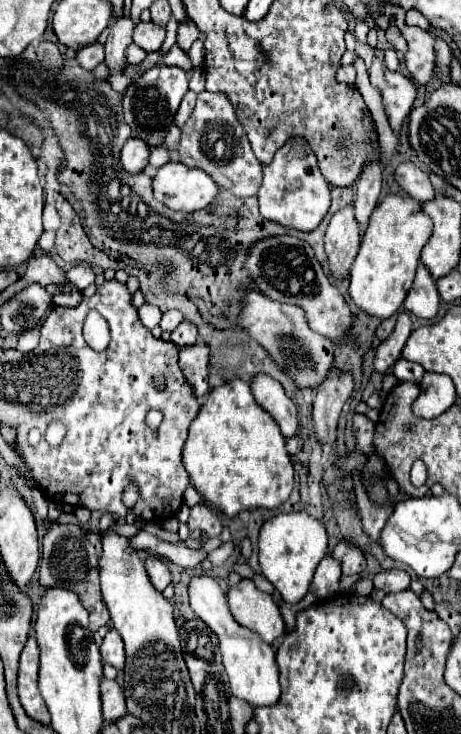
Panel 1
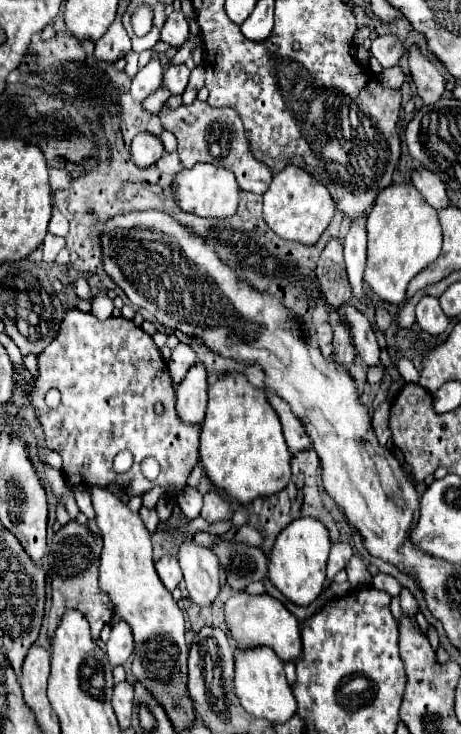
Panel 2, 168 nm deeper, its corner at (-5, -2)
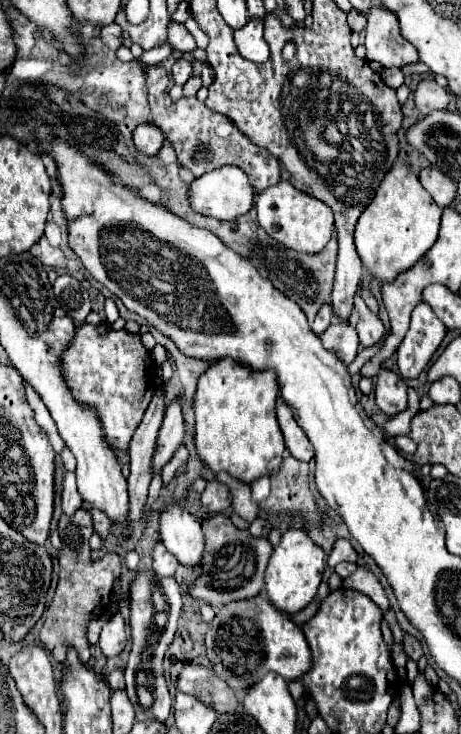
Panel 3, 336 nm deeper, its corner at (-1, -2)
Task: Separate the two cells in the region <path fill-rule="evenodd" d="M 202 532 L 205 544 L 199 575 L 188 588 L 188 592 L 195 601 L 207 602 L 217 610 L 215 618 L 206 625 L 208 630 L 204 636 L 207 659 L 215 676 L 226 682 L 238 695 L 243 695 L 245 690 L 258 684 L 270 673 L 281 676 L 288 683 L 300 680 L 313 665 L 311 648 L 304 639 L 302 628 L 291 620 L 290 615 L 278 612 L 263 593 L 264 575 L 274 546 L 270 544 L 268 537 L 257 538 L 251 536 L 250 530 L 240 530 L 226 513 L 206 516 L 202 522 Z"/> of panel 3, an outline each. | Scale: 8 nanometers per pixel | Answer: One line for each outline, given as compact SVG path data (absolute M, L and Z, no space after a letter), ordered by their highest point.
M226 513L206 516L202 522L205 544L199 575L188 588L189 596L198 602L207 602L216 610L229 602L253 598L265 592L264 575L274 550L268 537L251 536L250 530L240 530Z
M265 593L218 607L215 618L206 625L208 630L204 636L207 659L210 667L215 671L215 676L226 682L238 695L243 695L245 690L258 684L270 673L281 676L288 683L300 680L312 667L313 655L307 640L304 639L302 628L291 619L290 615L278 612Z

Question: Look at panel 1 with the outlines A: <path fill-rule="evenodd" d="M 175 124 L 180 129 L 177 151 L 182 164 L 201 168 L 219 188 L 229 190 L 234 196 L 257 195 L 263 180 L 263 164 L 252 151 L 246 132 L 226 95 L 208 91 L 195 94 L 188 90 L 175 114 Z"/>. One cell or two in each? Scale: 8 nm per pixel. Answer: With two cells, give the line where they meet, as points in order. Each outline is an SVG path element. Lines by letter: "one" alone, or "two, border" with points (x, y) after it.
A: two, border (197, 94), (187, 120), (179, 128)

